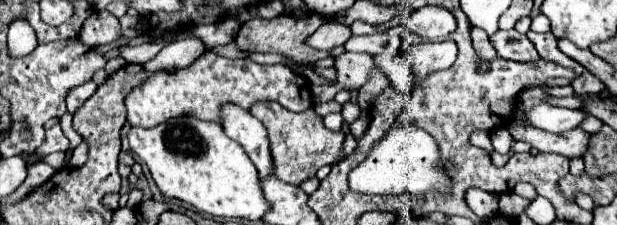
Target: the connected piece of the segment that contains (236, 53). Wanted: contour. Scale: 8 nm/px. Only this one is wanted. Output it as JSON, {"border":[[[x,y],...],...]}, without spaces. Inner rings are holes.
{"border":[[[230,42],[226,46],[218,46],[218,48],[214,48],[214,52],[220,56],[226,56],[226,58],[248,58],[248,52],[240,50],[234,42]]]}

